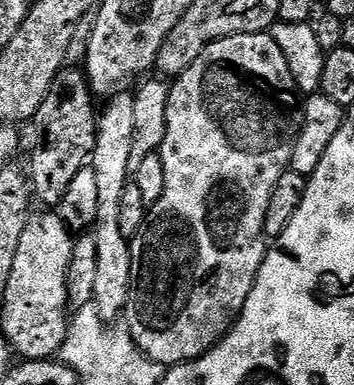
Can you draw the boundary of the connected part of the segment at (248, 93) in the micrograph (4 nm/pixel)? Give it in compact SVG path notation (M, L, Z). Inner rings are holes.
M270 32L235 33L232 37L223 37L220 41L205 46L194 63L182 75L174 78L169 89L167 130L158 151L165 169L165 191L161 191L161 199L157 199L157 203L148 208L143 225L137 231L137 235L129 241L131 286L125 310L125 318L127 317L125 328L130 333L135 347L149 360L164 367L174 367L204 357L214 345L218 345L227 336L228 329L239 318L239 312L245 307L245 299L249 299L249 291L253 291L253 283L257 279L263 257L269 248L268 238L263 232L265 211L269 211L269 195L273 195L273 187L277 187L277 179L281 179L281 175L285 175L290 170L293 147L299 138L301 126L303 126L301 94L293 74L289 72L289 63L285 63L285 55L281 55L281 47L277 47Z

